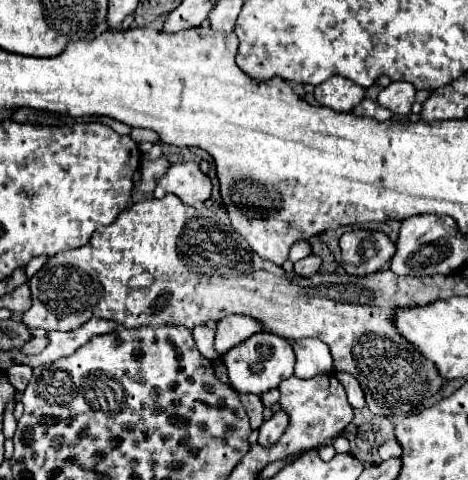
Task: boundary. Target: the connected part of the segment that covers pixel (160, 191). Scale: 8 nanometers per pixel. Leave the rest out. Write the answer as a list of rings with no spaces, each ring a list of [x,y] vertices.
[[[187,161],[169,167],[155,187],[155,197],[163,199],[167,193],[173,193],[185,205],[201,205],[211,197],[211,189],[211,179],[201,173],[199,163]]]

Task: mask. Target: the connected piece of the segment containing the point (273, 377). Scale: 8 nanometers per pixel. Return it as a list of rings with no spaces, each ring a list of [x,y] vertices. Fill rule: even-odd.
[[[255,333],[247,341],[243,341],[239,347],[233,347],[231,351],[227,351],[223,363],[227,367],[229,381],[237,391],[261,395],[273,387],[279,387],[283,379],[293,375],[295,353],[293,353],[293,347],[289,347],[287,339],[275,333]]]

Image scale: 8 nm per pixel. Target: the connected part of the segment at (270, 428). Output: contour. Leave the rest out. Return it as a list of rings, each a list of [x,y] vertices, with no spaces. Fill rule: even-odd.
[[[279,409],[277,413],[273,413],[273,417],[269,421],[265,421],[259,427],[259,443],[261,445],[273,445],[281,439],[281,435],[285,433],[289,425],[289,415],[285,409]]]

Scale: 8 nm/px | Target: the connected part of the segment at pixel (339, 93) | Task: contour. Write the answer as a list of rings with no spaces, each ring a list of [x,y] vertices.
[[[337,75],[315,87],[315,99],[321,105],[337,111],[351,111],[363,99],[363,95],[365,89],[361,85]]]

